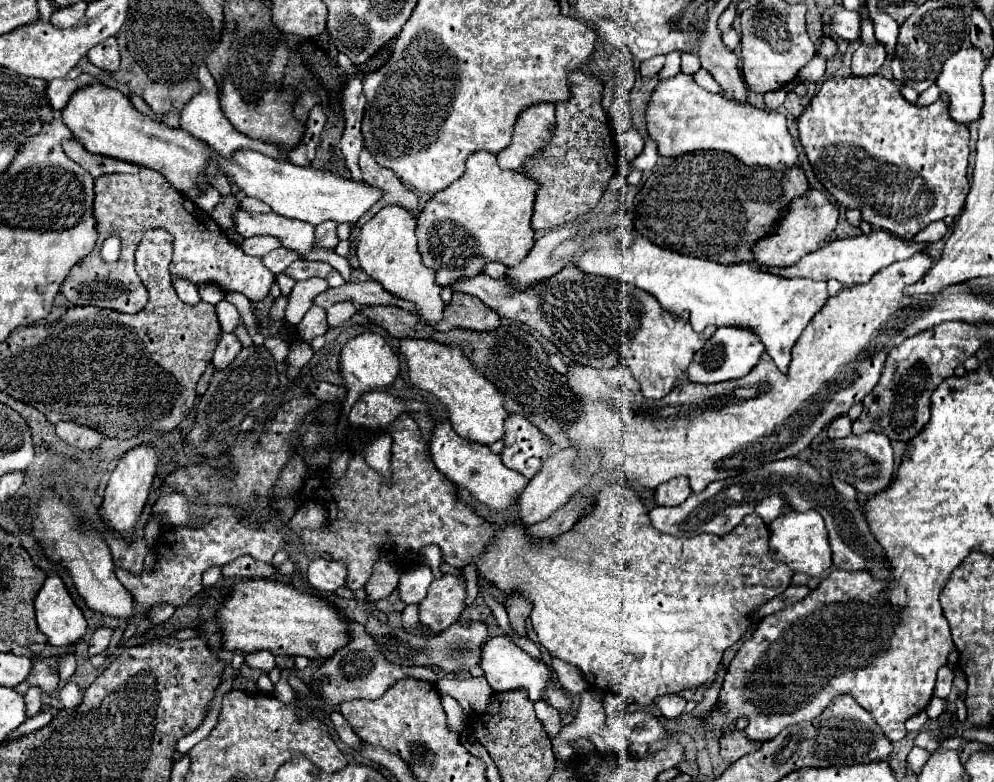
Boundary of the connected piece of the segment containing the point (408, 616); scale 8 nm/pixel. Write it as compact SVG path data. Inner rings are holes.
M408 604L404 610L402 610L402 628L408 630L408 632L415 632L420 626L420 620L418 620L418 604Z

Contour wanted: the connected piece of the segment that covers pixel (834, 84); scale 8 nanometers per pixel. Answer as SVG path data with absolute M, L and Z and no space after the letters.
M882 74L868 78L830 78L820 86L804 114L798 116L798 134L806 158L822 186L840 206L848 210L860 208L862 218L874 228L912 240L912 236L930 222L944 220L946 216L956 218L964 208L964 200L970 190L966 174L970 132L964 124L956 124L950 118L948 106L942 100L924 108L914 106L900 94L896 84Z

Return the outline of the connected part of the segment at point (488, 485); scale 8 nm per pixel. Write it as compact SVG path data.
M448 420L436 424L432 438L430 438L430 452L432 452L434 464L440 472L444 472L458 486L470 490L480 502L484 502L492 510L508 508L510 502L514 500L514 496L518 492L522 492L524 486L528 484L528 480L522 474L518 474L518 472L514 472L514 470L510 470L502 464L500 454L490 452L490 448L484 446L484 444L460 438L452 430Z

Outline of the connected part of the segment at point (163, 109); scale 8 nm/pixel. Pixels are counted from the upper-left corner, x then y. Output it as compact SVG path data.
M182 80L178 84L150 82L142 90L142 98L148 108L158 116L168 116L170 112L180 114L184 106L200 92L198 80Z

